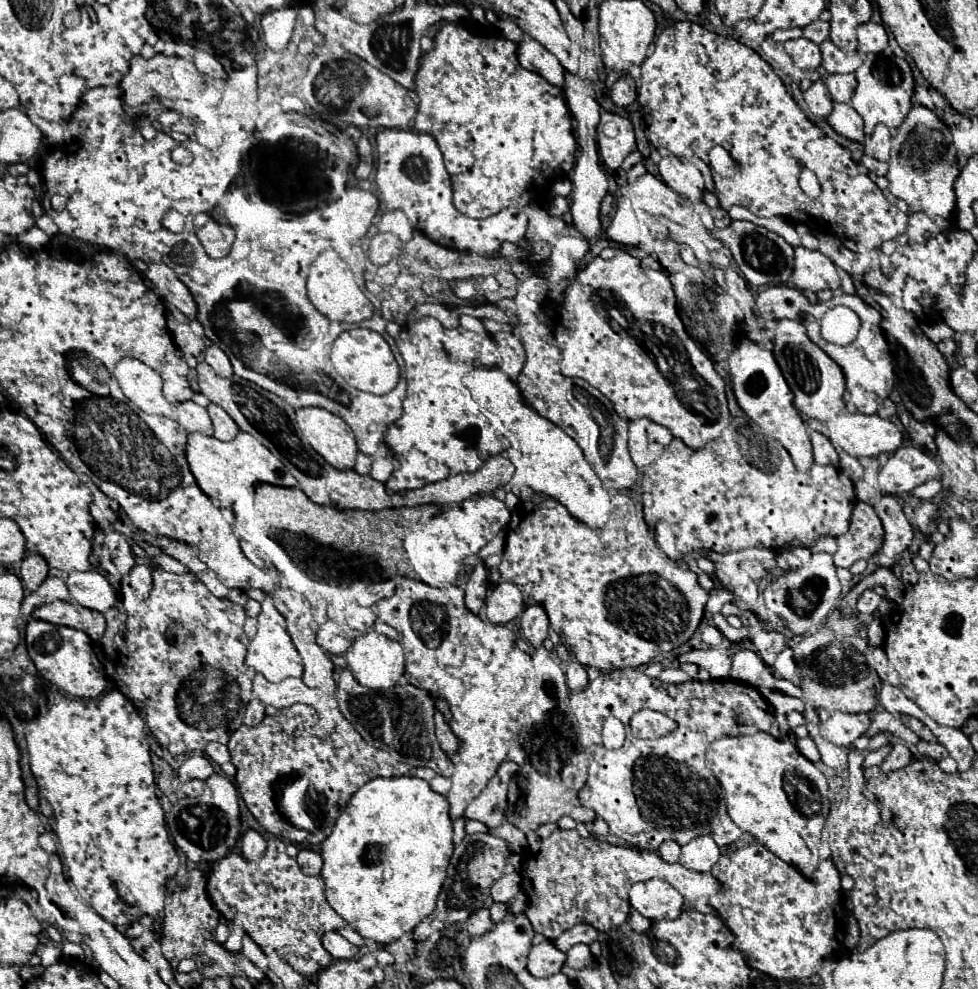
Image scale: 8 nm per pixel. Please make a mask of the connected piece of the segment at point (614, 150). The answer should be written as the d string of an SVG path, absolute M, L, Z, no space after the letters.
M602 111L602 119L598 125L598 151L602 161L610 169L620 169L624 157L636 149L634 127L630 119Z

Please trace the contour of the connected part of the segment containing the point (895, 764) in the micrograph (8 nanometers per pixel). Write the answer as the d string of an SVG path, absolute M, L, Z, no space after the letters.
M898 743L892 747L892 751L888 753L888 757L882 761L880 771L898 771L900 767L906 767L912 761L910 751L906 749L906 745Z

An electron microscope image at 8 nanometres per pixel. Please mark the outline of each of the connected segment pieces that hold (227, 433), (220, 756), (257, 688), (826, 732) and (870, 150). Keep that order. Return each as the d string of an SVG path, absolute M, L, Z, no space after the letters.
M214 403L208 405L208 413L214 423L214 437L220 441L230 441L238 431L238 425L232 421L232 417L222 407L218 407Z
M208 743L206 749L204 749L204 753L206 753L216 765L222 765L222 763L230 761L230 753L228 753L226 745L222 745L222 743Z
M256 673L256 677L254 677L254 695L264 705L272 705L274 709L284 709L294 703L316 705L320 699L320 691L304 685L302 679L288 677L280 683L270 683L260 673Z
M834 711L828 721L822 723L822 735L840 747L852 747L852 743L868 731L870 719L864 713Z
M878 125L874 129L874 133L870 135L870 139L864 143L866 147L866 153L880 159L880 161L888 161L890 159L890 133L888 133L888 127L884 125Z

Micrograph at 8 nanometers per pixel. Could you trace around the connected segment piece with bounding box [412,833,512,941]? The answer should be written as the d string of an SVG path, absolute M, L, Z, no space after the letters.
M478 833L472 837L466 837L460 845L454 847L454 855L450 859L450 869L448 869L448 877L444 881L442 893L438 897L438 907L432 915L424 917L418 927L414 929L414 939L416 941L424 941L426 937L430 937L434 931L442 931L446 927L450 927L452 923L458 921L466 921L472 911L476 913L480 907L486 905L488 897L490 897L490 885L502 875L508 859L506 855L512 855L504 841L494 837L492 833Z

